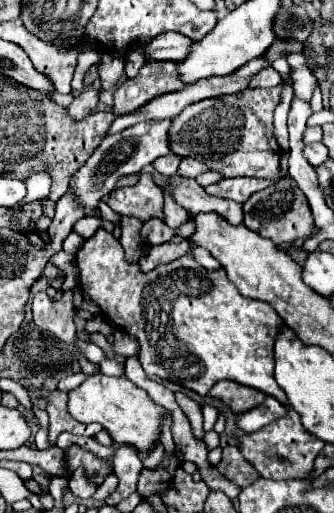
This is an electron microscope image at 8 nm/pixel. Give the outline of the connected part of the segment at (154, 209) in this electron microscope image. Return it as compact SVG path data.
M143 173L137 185L113 191L107 203L115 213L139 217L141 221L163 217L163 191L153 183L149 173Z

